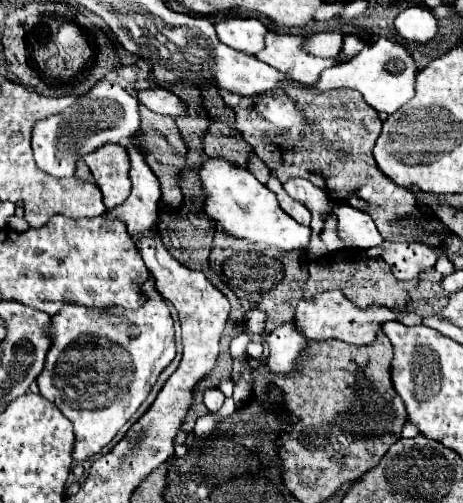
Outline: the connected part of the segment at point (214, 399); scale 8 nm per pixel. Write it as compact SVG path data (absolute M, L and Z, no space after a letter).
M218 388L208 389L204 393L204 405L210 413L217 412L222 407L224 398L224 394Z

